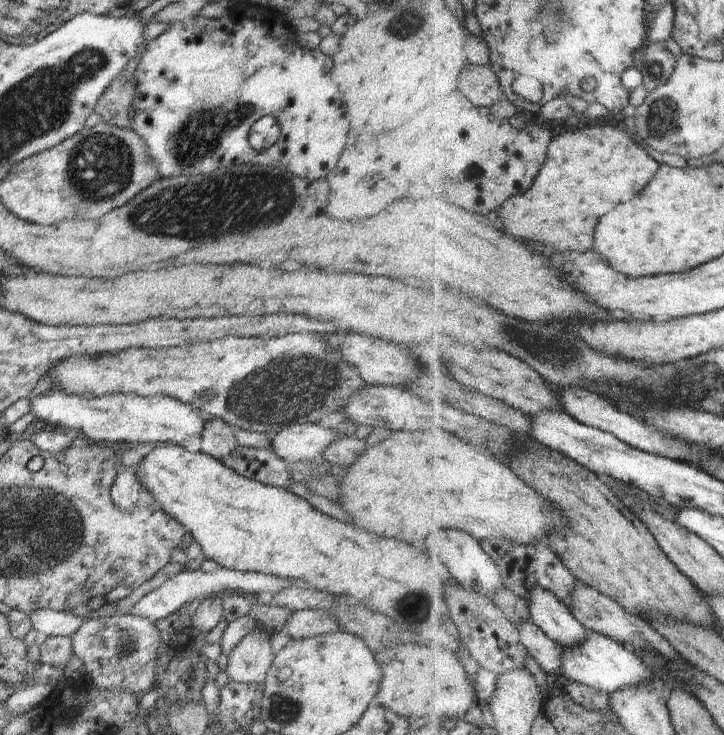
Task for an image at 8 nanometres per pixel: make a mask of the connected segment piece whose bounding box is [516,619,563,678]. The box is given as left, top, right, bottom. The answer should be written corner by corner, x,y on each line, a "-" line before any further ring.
533,619
522,620
516,626
518,632
520,632
522,642
539,663
539,666
546,673
552,672
560,678
563,666
563,648
559,646
559,643
552,640

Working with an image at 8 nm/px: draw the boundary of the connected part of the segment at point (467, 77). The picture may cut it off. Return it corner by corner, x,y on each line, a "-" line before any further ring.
470,65
461,76
462,90
478,106
494,106
506,98
498,73
491,65

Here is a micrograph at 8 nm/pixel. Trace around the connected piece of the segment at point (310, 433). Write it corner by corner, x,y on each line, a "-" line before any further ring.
325,423
290,424
280,432
266,433
270,438
268,449
289,464
314,460
342,435
336,431

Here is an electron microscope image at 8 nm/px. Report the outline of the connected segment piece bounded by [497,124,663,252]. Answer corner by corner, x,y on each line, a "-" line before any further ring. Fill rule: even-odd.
621,124
596,125
555,137
548,160
531,190
515,196
497,211
505,229
524,241
544,242
562,250
595,250
596,226
620,204
635,199
652,184
663,164
634,140
-
564,236
566,246
558,246

